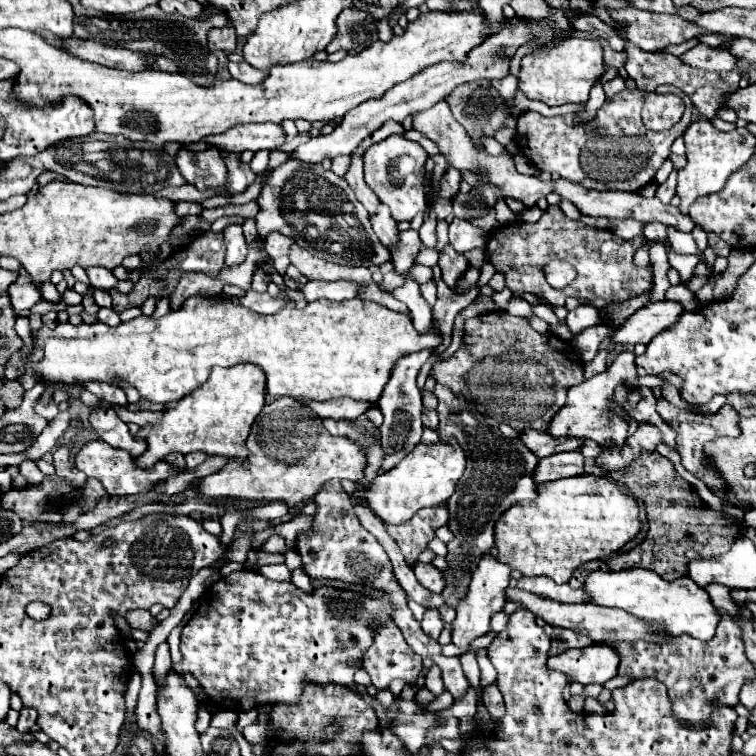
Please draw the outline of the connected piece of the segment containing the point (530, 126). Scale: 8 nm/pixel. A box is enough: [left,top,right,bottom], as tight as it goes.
[516,86,692,190]

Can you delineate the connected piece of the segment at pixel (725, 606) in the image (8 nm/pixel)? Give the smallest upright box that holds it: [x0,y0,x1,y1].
[706,586,740,616]

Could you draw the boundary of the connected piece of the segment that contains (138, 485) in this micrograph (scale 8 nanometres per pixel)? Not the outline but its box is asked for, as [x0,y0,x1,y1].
[74,440,178,496]

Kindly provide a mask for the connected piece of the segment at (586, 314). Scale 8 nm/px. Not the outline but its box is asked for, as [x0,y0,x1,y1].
[566,304,602,334]

